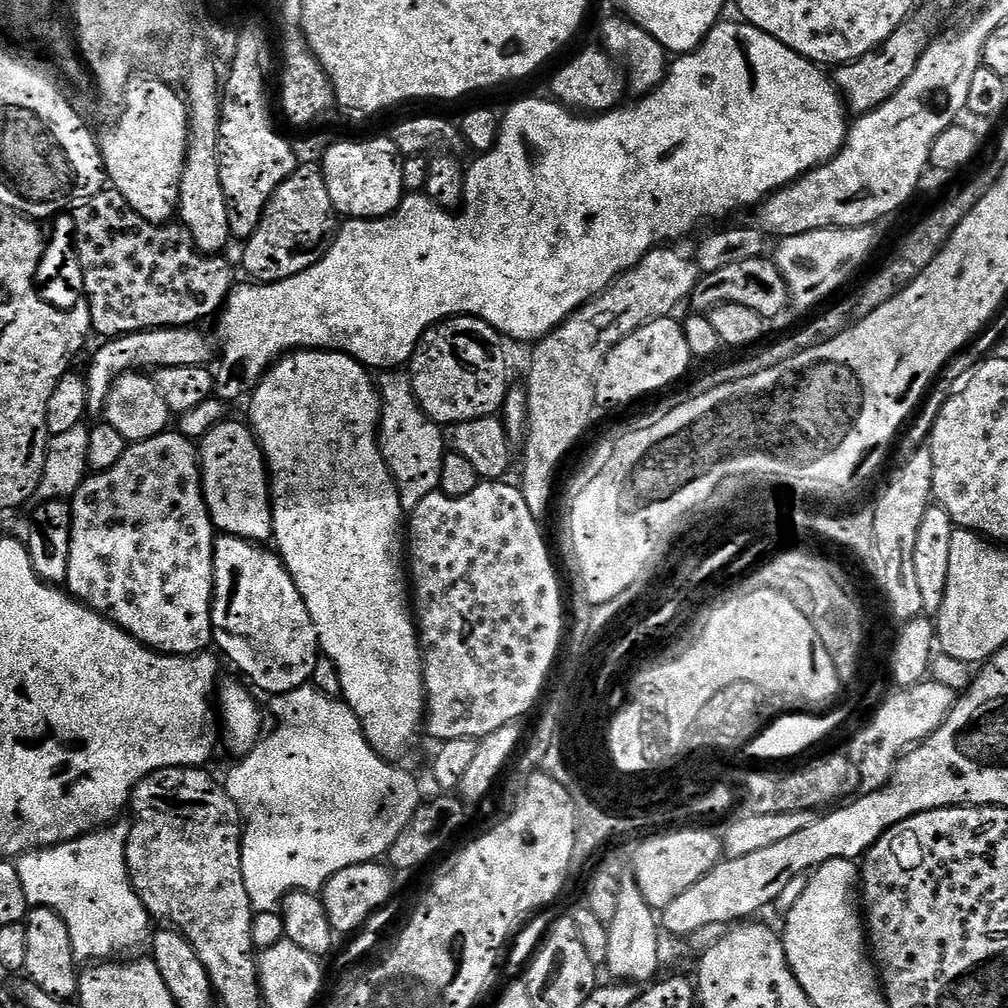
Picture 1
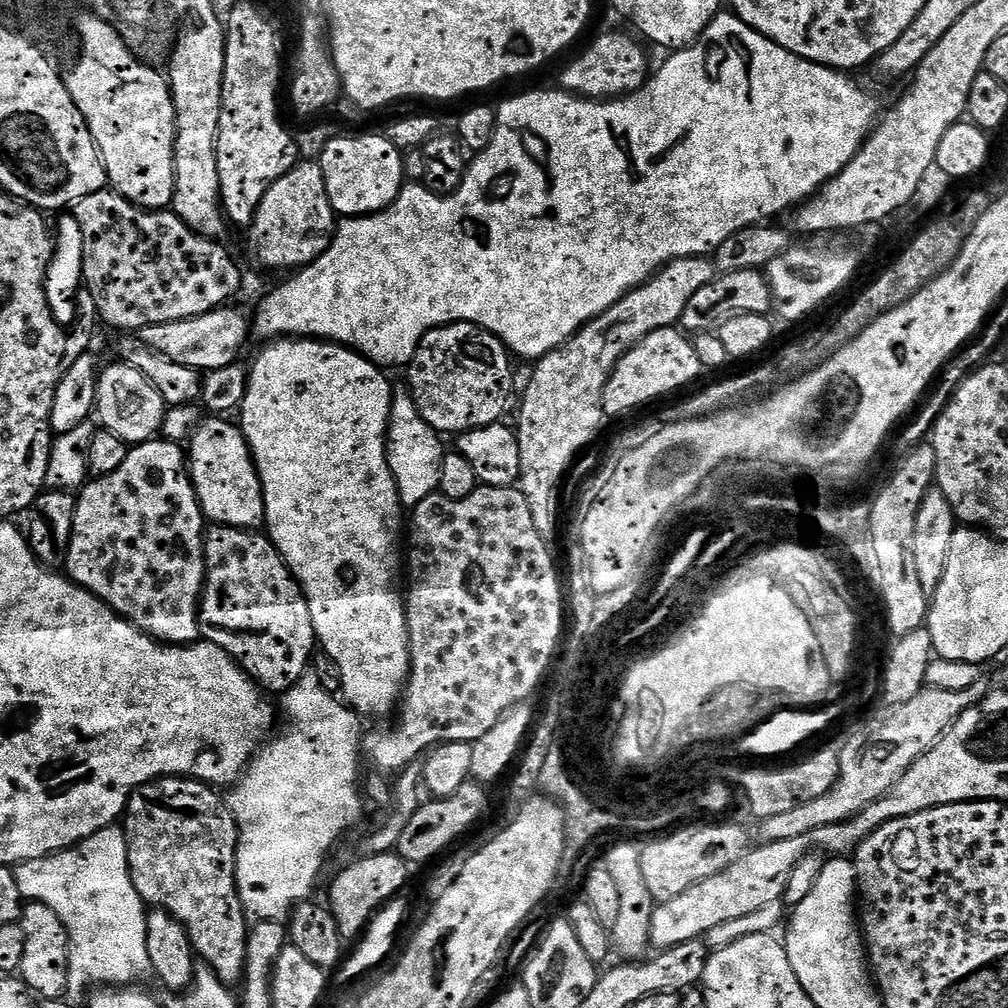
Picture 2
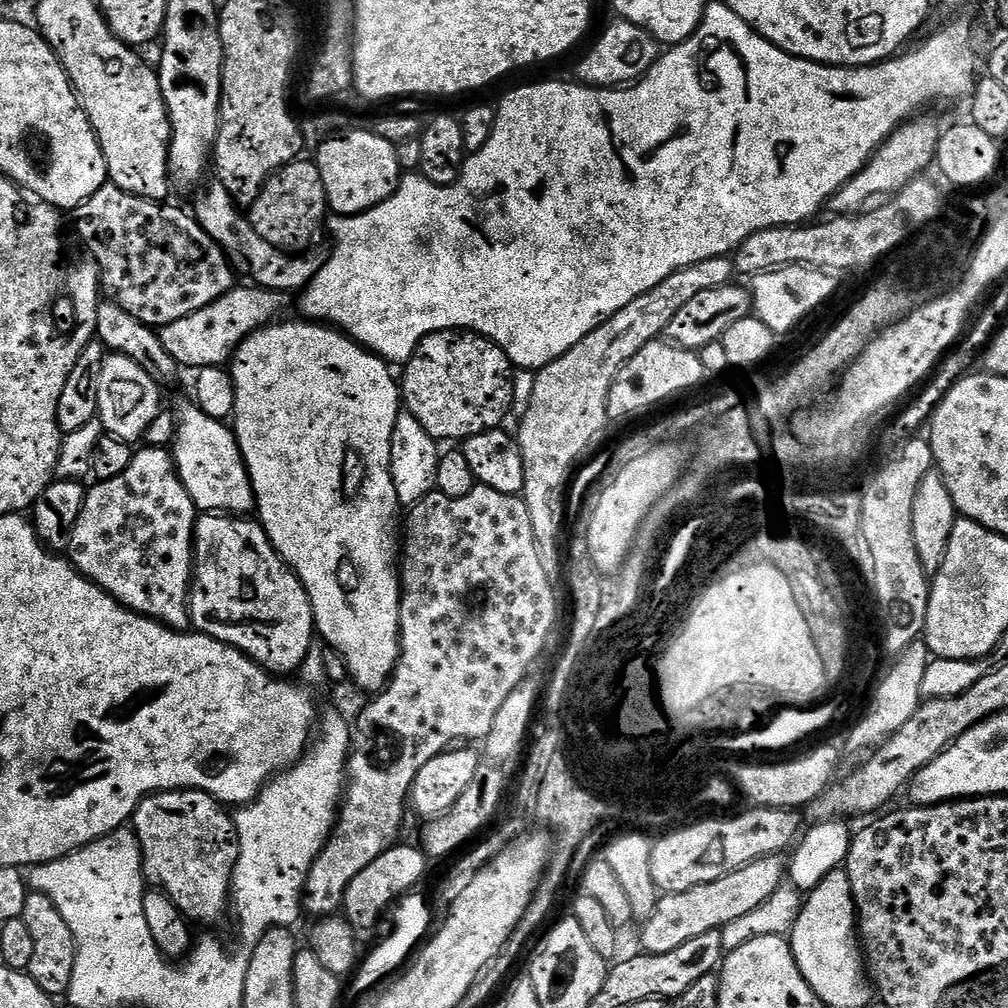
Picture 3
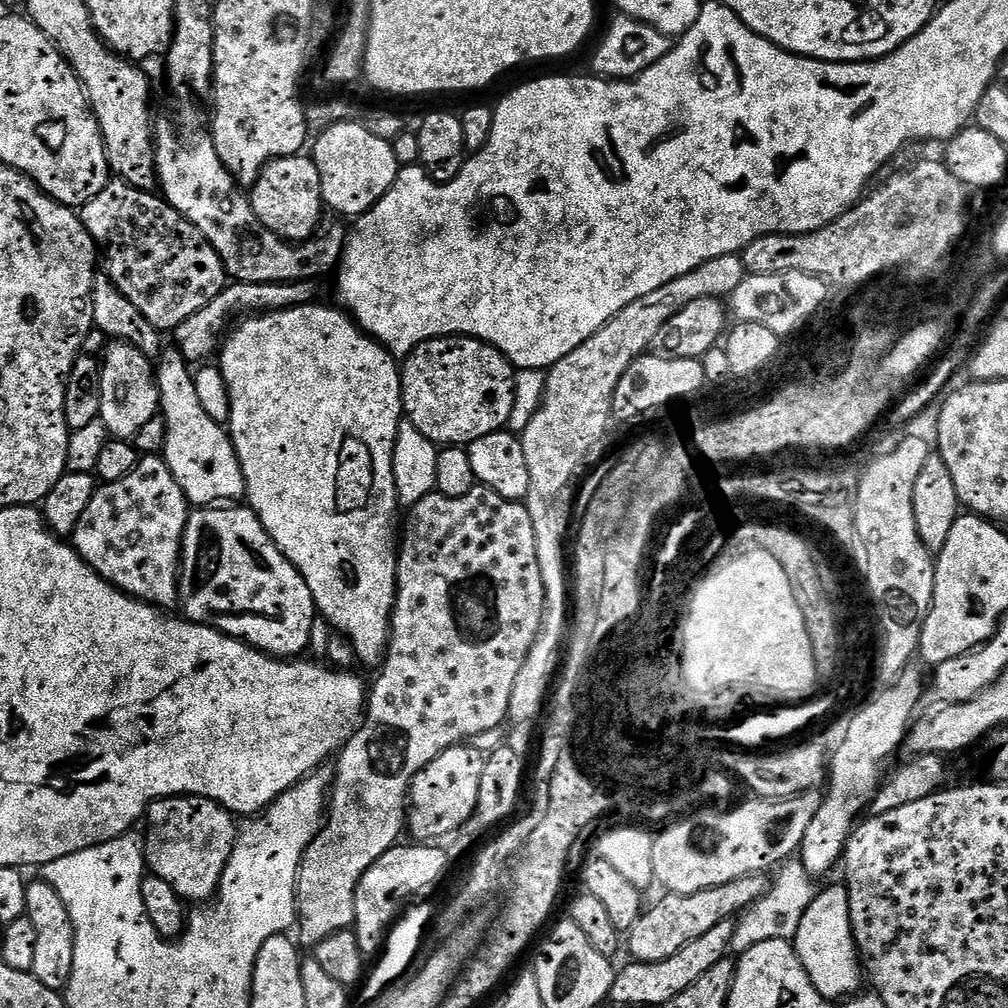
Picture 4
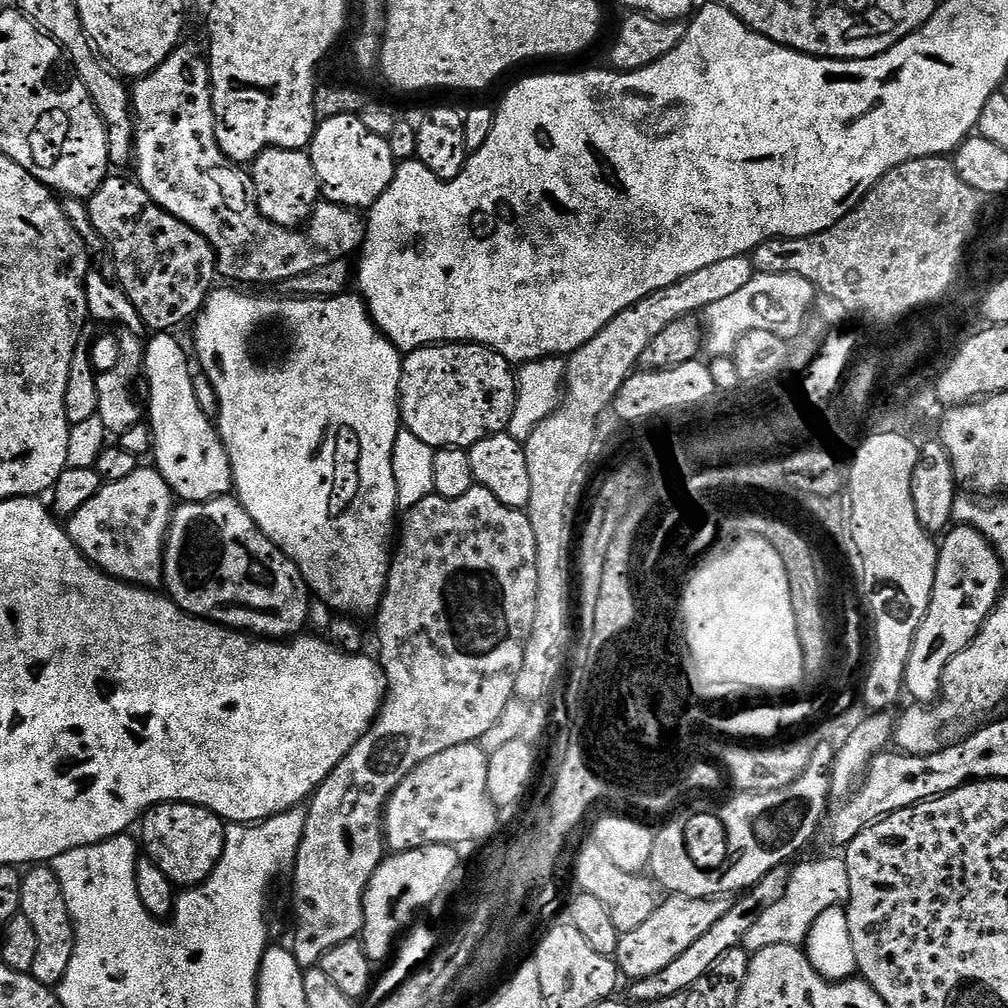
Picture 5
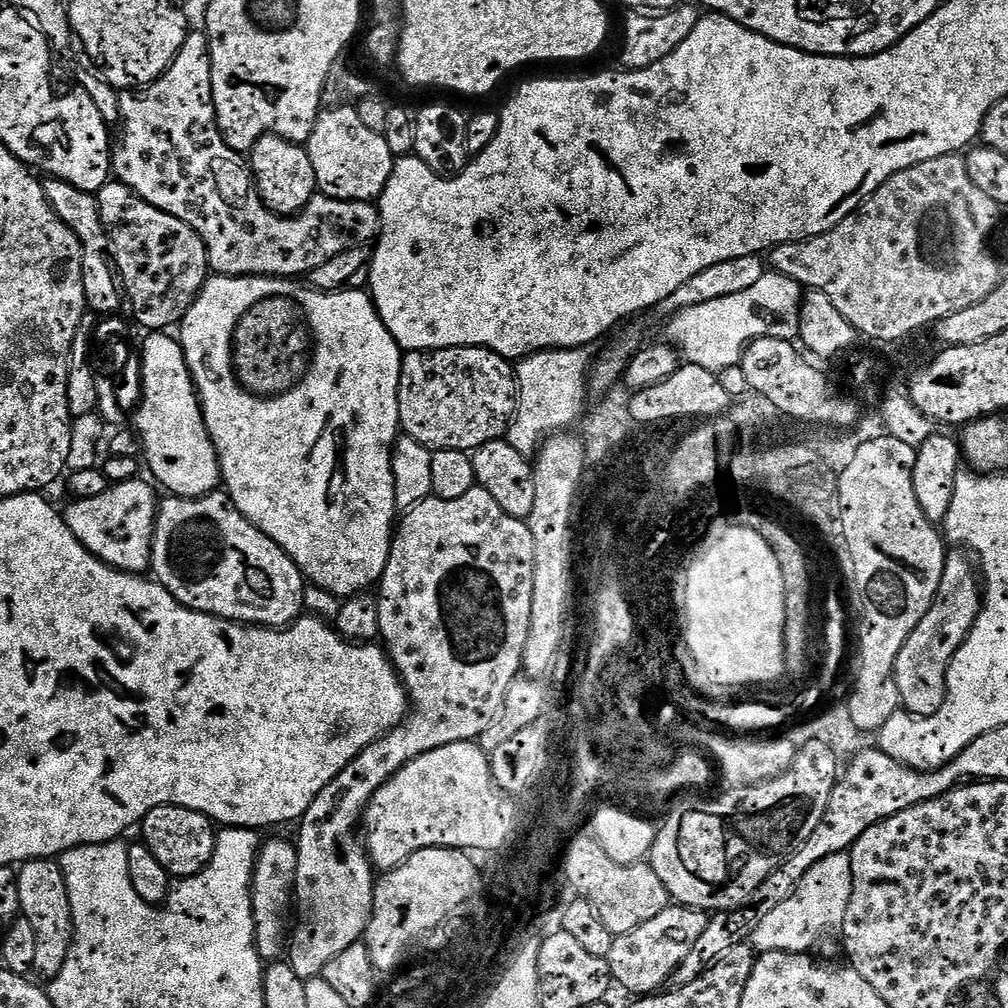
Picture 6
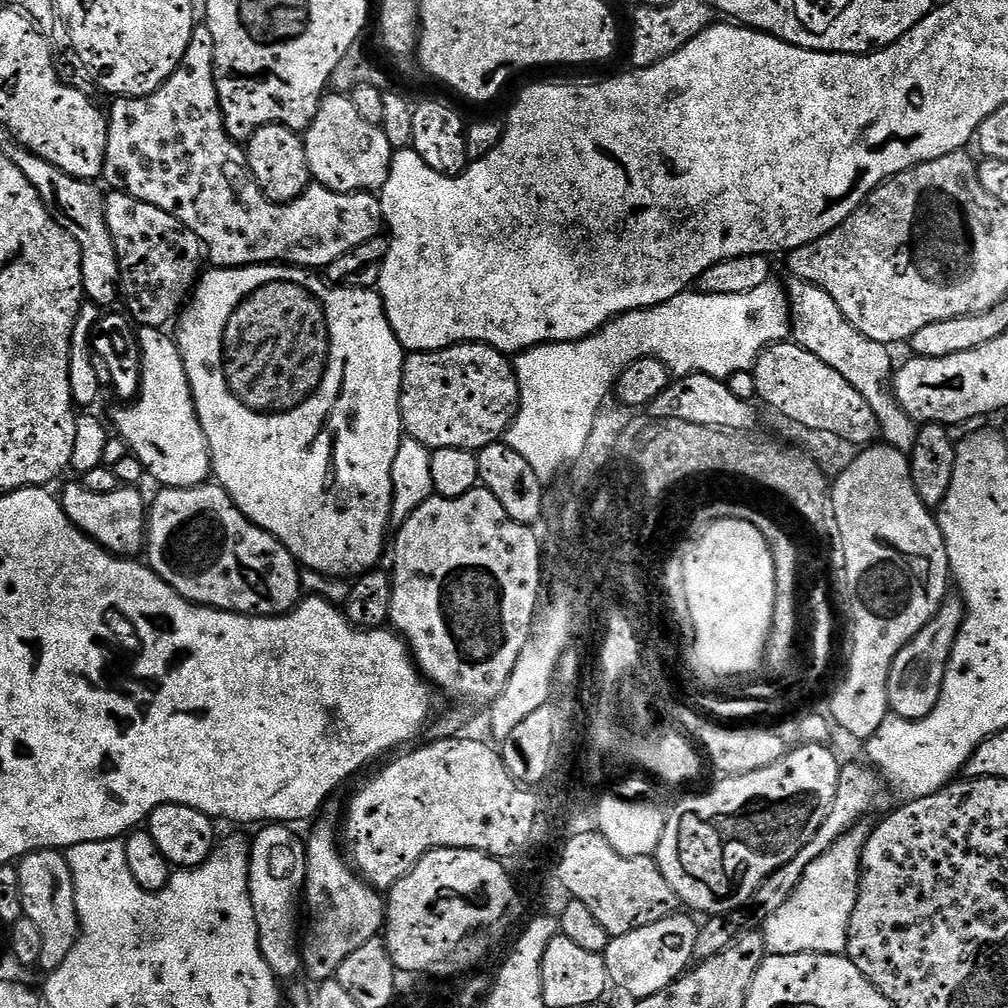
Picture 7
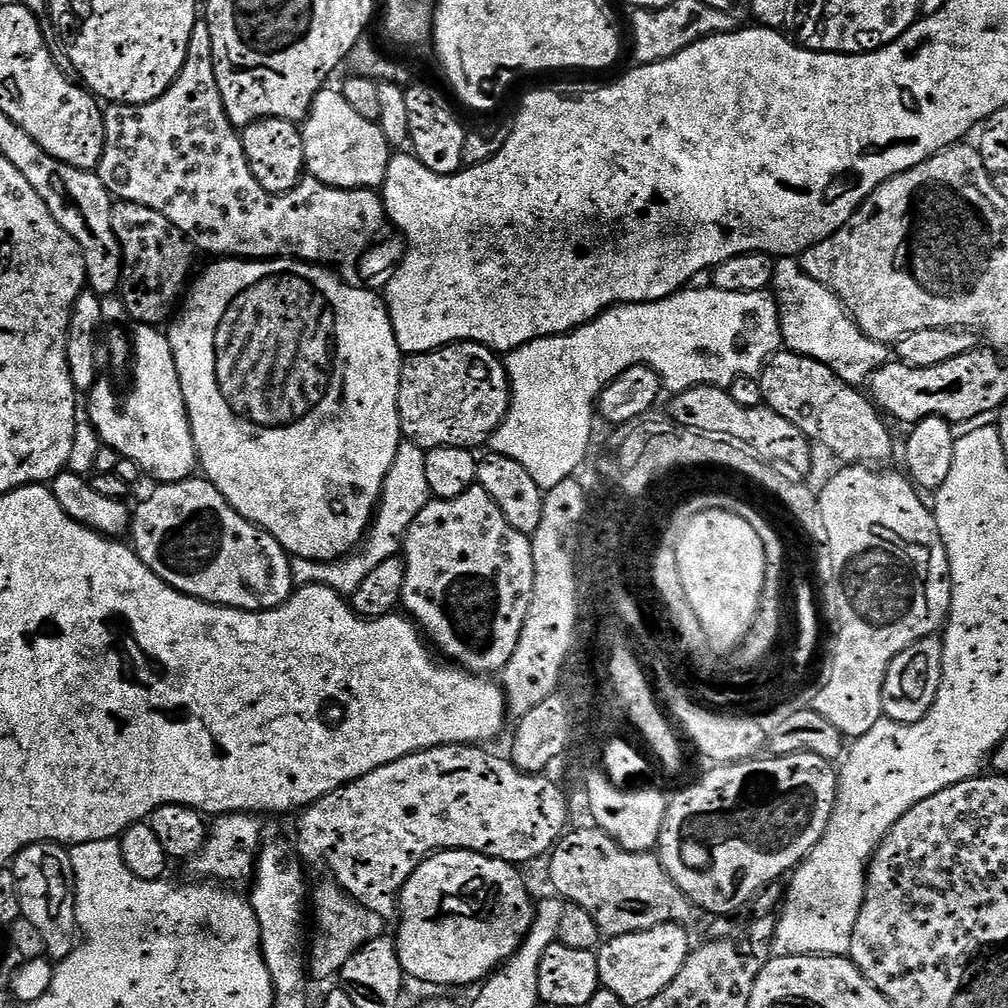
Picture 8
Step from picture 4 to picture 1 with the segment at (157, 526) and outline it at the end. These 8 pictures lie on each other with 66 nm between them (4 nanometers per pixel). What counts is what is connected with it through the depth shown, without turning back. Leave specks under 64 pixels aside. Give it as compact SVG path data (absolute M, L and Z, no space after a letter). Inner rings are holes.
M165 430L149 440L129 443L126 454L118 458L118 466L105 472L97 472L85 479L84 485L71 497L72 537L70 538L70 570L66 588L81 604L88 605L112 620L124 632L128 632L140 644L163 652L166 656L195 656L212 644L212 595L214 594L214 546L217 529L204 501L204 482L202 479L202 460L193 441L181 436L179 431Z

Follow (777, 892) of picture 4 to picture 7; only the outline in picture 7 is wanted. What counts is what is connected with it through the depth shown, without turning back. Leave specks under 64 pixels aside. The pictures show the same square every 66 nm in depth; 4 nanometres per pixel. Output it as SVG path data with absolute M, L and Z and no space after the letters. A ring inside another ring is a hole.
M857 826L822 858L810 862L802 874L796 889L782 902L778 914L774 914L763 926L764 951L770 956L802 954L803 952L827 952L830 956L847 953L850 918L858 898L860 885L860 852L868 841L868 832Z

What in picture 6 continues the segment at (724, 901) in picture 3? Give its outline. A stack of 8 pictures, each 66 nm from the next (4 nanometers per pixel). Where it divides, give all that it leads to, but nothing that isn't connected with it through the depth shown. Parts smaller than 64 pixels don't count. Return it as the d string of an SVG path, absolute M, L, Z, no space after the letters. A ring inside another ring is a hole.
M669 906L658 914L658 918L642 922L638 930L615 937L607 959L613 981L628 992L636 992L632 994L652 994L663 989L671 981L682 958L694 950L694 942L702 938L702 930L706 930L709 919L709 913L701 912L699 908Z

